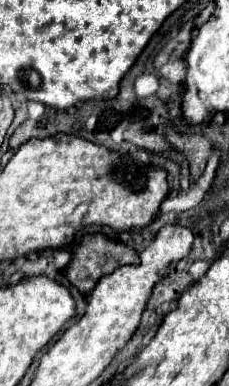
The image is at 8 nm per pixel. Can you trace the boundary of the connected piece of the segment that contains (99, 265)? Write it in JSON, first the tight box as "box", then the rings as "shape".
{"box":[65,233,139,293],"shape":[[[89,233],[89,239],[81,241],[73,251],[73,259],[65,273],[71,285],[81,293],[89,293],[103,275],[113,273],[119,265],[131,265],[137,261],[139,255],[133,247],[111,241],[103,233]]]}

